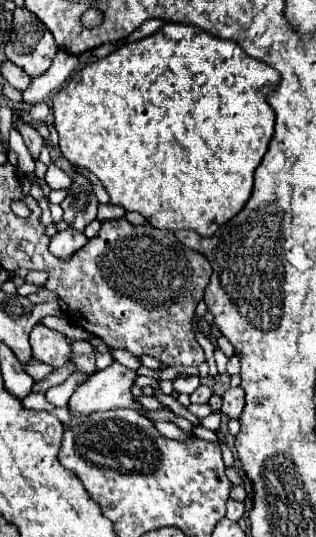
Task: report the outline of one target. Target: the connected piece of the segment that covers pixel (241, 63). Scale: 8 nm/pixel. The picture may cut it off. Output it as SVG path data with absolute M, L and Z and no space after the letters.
M167 22L161 30L155 34L139 40L125 44L123 48L115 50L107 58L95 60L87 64L77 78L71 78L69 84L65 84L59 92L53 94L53 116L55 116L55 130L59 134L59 148L63 158L67 158L71 164L81 166L95 174L107 194L111 196L111 204L123 206L125 210L139 212L147 222L155 228L165 228L165 230L195 230L201 236L213 236L221 224L225 224L229 218L241 212L243 204L249 200L251 190L253 190L253 174L257 166L261 164L267 146L273 138L273 126L275 126L275 112L267 104L267 94L269 90L279 82L279 74L267 66L265 62L259 62L243 52L239 44L233 40L221 40L205 30L199 30L197 26L187 26L187 24L175 24Z

